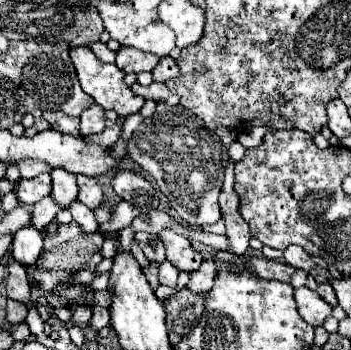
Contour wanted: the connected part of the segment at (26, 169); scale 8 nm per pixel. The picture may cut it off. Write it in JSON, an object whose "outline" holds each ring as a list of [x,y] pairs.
{"outline":[[[28,160],[28,162],[18,162],[16,164],[20,168],[20,174],[22,178],[34,178],[38,174],[44,174],[44,172],[52,172],[52,168],[46,164],[46,162],[36,162],[36,160]]]}

